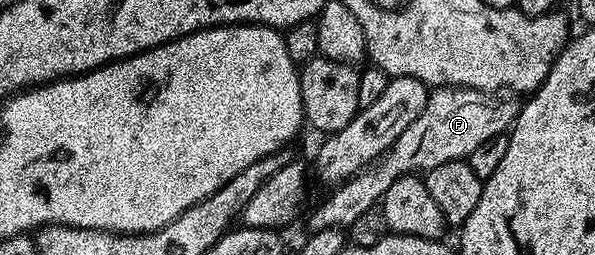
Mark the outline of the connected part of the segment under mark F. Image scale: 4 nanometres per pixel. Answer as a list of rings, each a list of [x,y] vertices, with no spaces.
[[[440,86],[429,95],[426,106],[392,147],[376,161],[363,168],[357,176],[351,176],[343,184],[335,185],[332,192],[308,216],[309,233],[327,228],[348,229],[366,210],[377,207],[380,200],[390,190],[390,185],[398,178],[429,172],[442,162],[454,162],[465,159],[482,142],[490,138],[503,136],[516,123],[518,104],[512,100],[491,100],[491,95],[481,94],[467,88]]]

